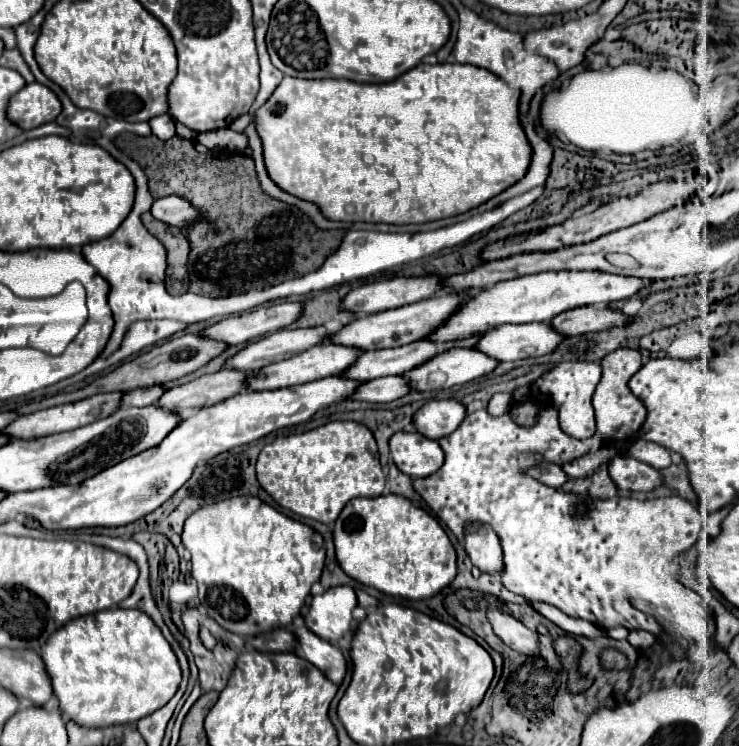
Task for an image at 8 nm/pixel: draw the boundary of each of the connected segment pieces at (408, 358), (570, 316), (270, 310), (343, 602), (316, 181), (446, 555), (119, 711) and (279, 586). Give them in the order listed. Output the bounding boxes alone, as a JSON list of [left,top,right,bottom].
[[342,340,474,382],[550,308,630,336],[198,302,302,346],[304,586,356,640],[254,64,530,224],[334,494,456,598],[40,610,180,728],[182,496,326,638]]

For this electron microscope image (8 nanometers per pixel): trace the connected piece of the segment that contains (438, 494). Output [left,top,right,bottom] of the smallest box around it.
[412,348,704,636]

